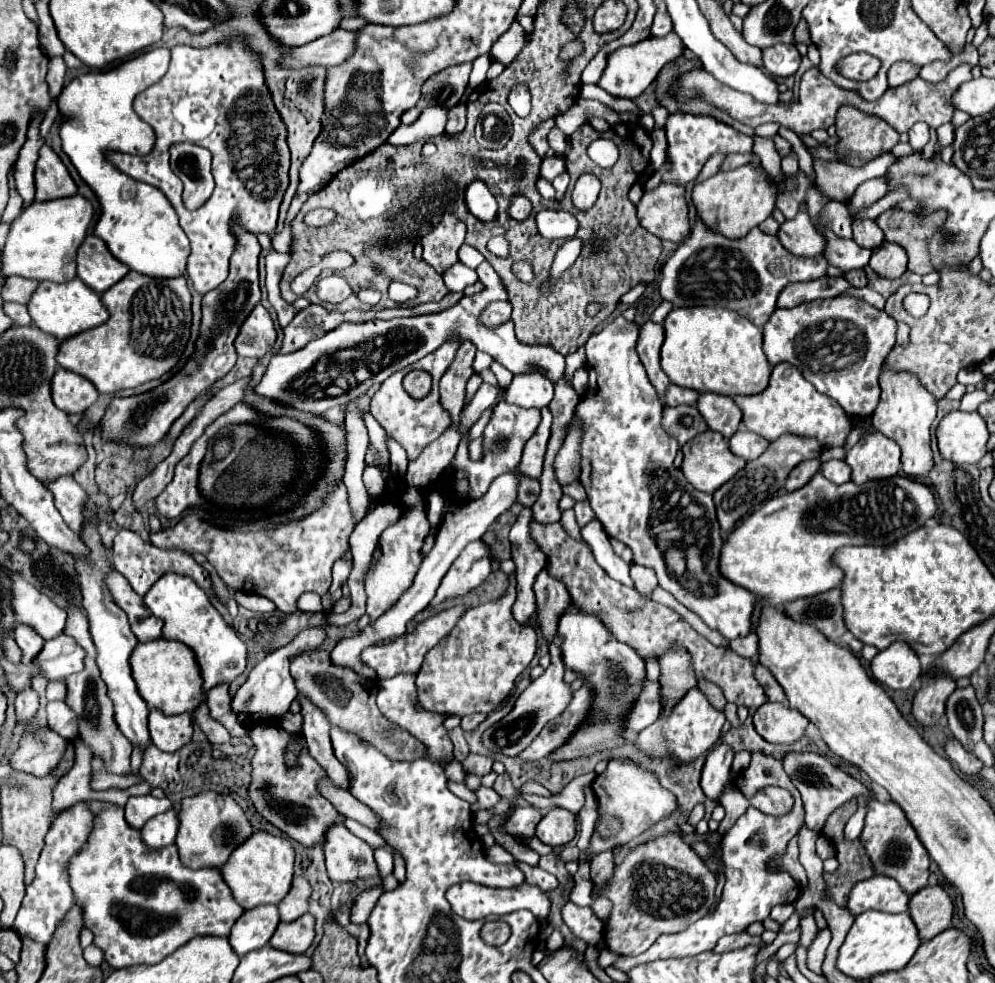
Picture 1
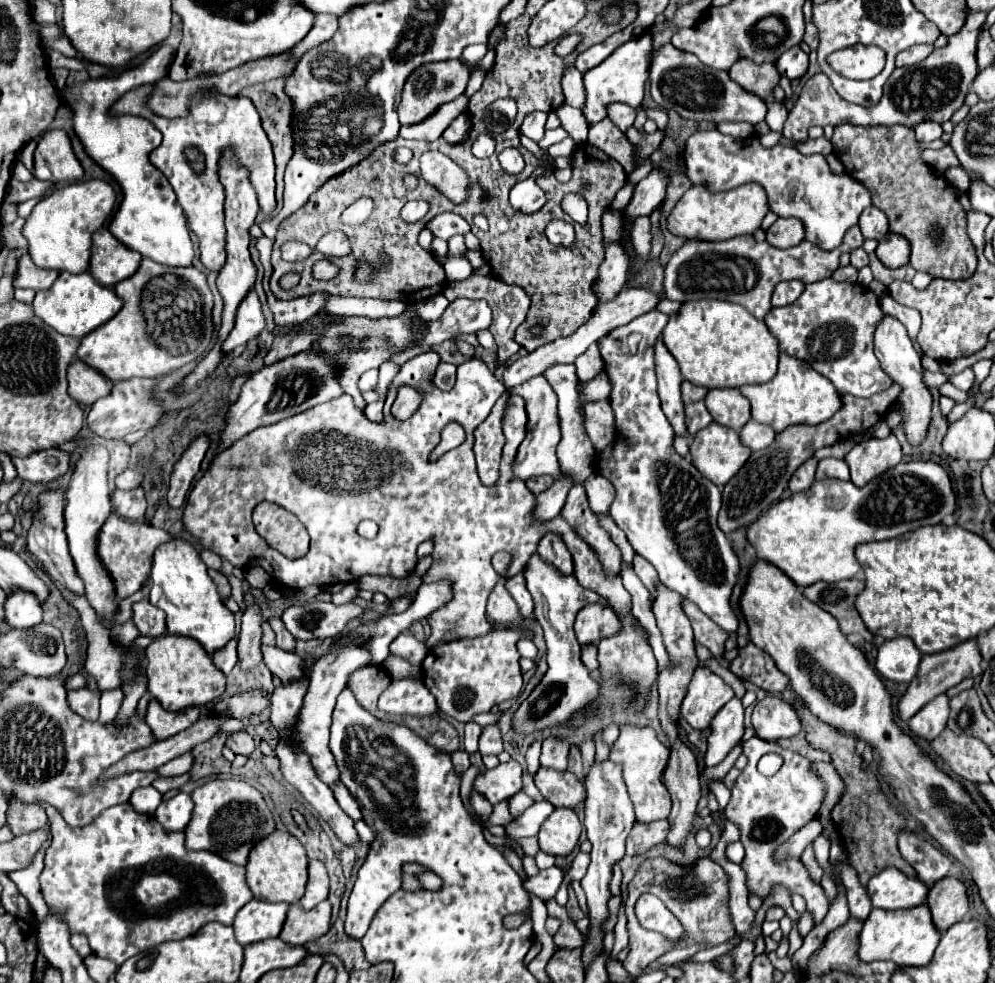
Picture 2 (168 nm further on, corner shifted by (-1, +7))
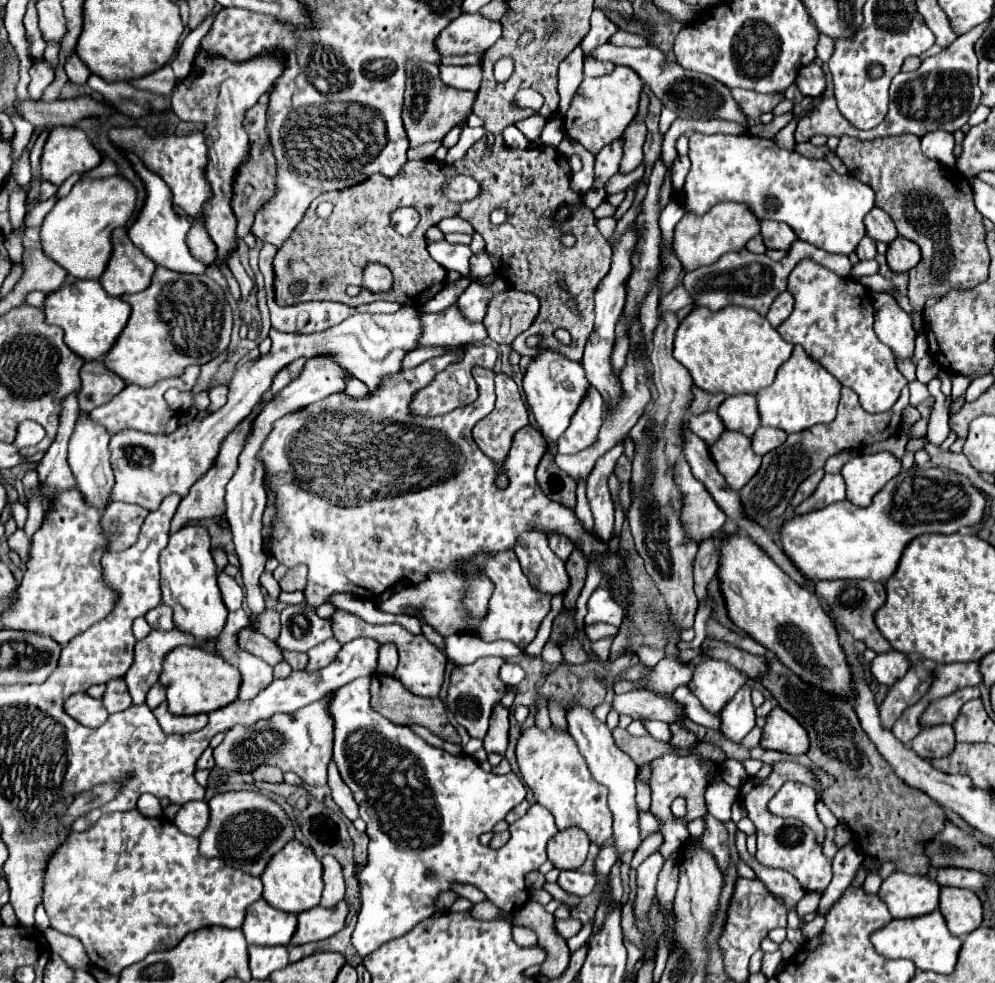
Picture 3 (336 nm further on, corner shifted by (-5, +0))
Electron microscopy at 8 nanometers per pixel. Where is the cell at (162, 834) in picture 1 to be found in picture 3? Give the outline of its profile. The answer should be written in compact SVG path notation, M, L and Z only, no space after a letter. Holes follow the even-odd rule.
M189 801L185 803L177 817L175 817L175 825L191 837L201 837L203 831L209 825L209 805L207 801Z

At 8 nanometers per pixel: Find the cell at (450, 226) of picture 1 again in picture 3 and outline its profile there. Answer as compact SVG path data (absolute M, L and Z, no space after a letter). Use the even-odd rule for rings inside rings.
M449 217L449 219L443 219L443 221L439 223L439 227L441 227L441 231L443 231L443 233L451 233L451 231L473 233L471 223L467 223L467 221L465 221L465 219L461 219L461 217Z

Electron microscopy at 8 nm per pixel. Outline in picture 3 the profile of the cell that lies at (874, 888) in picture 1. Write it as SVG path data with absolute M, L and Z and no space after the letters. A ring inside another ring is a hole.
M893 873L879 889L893 919L921 917L939 907L939 885L927 875Z

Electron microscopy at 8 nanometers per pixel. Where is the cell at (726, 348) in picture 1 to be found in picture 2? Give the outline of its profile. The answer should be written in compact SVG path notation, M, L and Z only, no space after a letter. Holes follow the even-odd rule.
M691 300L685 302L679 312L669 316L663 330L663 342L681 368L681 376L697 386L705 388L741 388L745 384L769 382L777 372L779 350L775 338L769 334L765 322L751 316L743 306L725 300Z

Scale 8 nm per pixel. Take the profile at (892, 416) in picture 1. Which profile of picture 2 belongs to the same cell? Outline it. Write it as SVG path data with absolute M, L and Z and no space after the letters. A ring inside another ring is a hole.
M885 316L881 320L881 324L875 330L875 356L881 362L883 372L887 372L887 376L891 376L893 384L901 386L901 394L899 400L895 400L893 408L901 414L901 426L905 432L907 442L917 448L923 444L929 424L931 424L931 408L933 408L933 396L929 392L929 386L923 380L923 366L921 366L921 358L917 356L911 338L905 330L905 326L893 318L893 316Z

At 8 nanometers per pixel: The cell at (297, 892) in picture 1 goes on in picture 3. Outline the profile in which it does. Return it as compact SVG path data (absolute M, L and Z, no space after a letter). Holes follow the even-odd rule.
M325 855L321 859L323 863L323 881L325 881L325 891L323 891L323 899L321 905L323 907L333 907L339 901L343 901L345 897L345 879L343 879L343 871L339 861L333 855Z

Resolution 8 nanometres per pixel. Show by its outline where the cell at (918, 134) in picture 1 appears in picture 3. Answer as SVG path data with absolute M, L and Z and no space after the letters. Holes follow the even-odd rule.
M937 130L931 131L931 135L923 135L921 137L921 149L927 157L947 165L947 167L955 167L955 155L953 155L953 135L949 131Z

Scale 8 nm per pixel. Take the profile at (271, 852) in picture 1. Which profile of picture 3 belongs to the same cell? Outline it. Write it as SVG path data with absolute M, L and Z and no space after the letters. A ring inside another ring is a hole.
M293 839L283 847L283 851L279 851L271 859L265 873L261 875L261 881L263 881L263 899L271 907L297 915L297 911L303 913L319 905L323 893L323 867L321 861L311 851L311 847L305 847L303 843Z

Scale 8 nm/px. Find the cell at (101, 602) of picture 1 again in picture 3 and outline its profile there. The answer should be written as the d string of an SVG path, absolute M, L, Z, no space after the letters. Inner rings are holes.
M79 415L75 431L69 441L69 465L77 479L77 487L85 495L87 503L99 511L103 511L109 505L109 493L113 485L113 469L109 463L109 449L107 449L109 439L111 433L105 427L99 427L99 423L95 423L89 415Z

